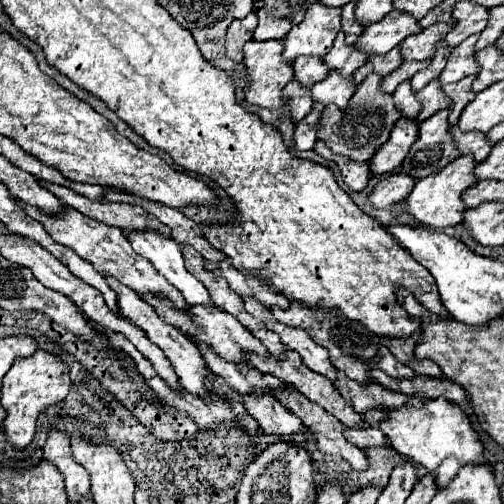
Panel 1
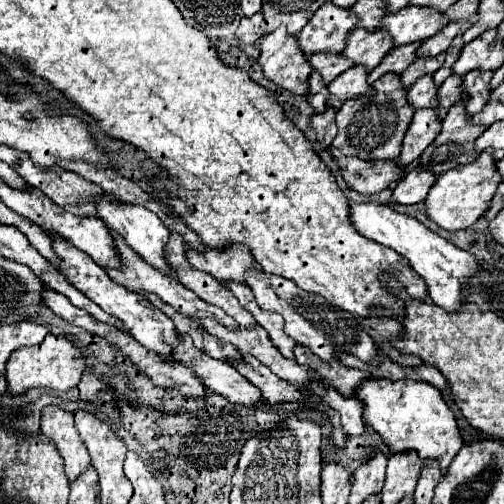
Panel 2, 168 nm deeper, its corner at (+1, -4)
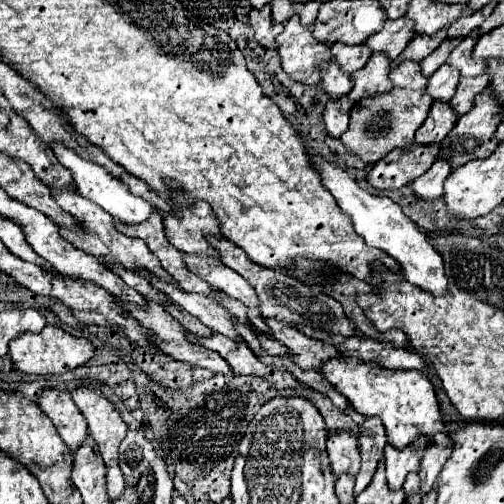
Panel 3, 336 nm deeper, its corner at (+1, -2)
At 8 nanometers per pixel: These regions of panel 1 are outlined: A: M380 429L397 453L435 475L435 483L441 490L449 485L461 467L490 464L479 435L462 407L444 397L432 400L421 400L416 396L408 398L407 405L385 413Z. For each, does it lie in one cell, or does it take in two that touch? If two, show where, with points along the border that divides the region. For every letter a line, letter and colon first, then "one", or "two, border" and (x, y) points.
A: one

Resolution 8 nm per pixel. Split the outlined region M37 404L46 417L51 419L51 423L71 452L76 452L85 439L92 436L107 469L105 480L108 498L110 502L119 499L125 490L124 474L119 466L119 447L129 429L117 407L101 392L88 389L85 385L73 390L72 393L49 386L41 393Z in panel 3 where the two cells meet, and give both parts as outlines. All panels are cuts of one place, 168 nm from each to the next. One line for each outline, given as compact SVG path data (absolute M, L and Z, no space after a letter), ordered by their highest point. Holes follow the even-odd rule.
M84 385L73 390L71 397L80 413L82 413L82 416L86 418L89 436L92 436L92 439L96 442L101 457L104 460L107 469L105 477L107 494L108 498L110 498L110 502L113 502L119 499L119 496L121 496L125 490L124 474L119 466L119 447L129 429L125 421L123 421L117 407L115 407L114 404L98 390L88 389L87 386Z
M49 386L41 393L37 404L46 417L51 419L68 449L76 452L89 433L86 418L74 404L71 393Z

